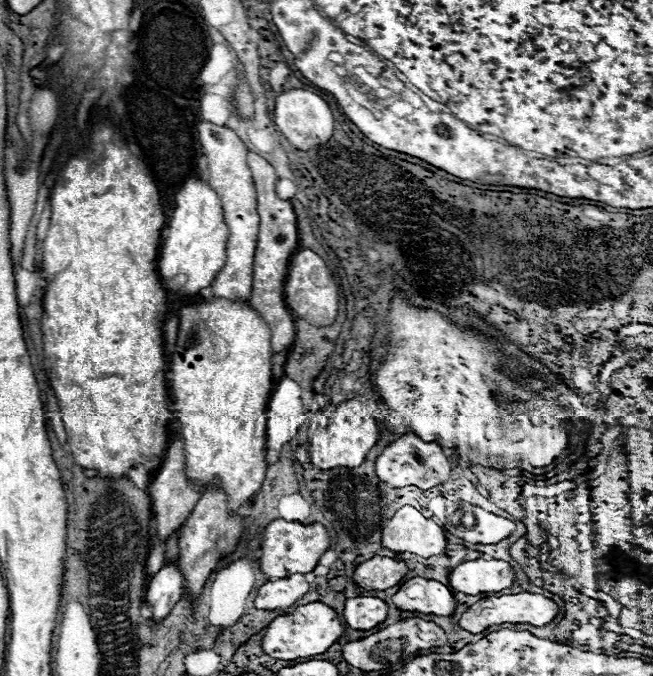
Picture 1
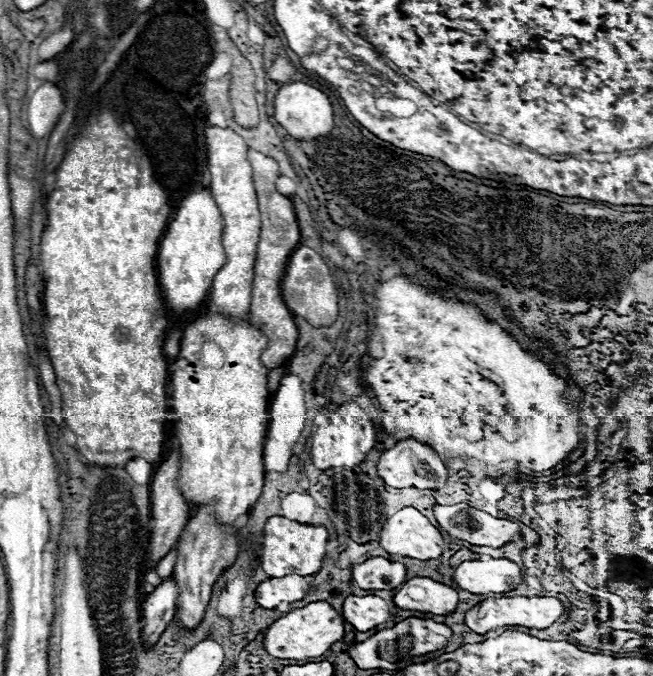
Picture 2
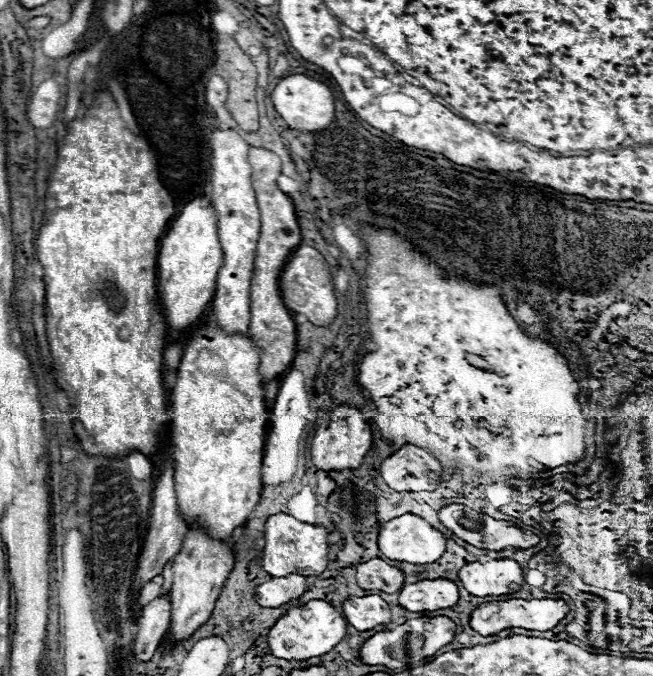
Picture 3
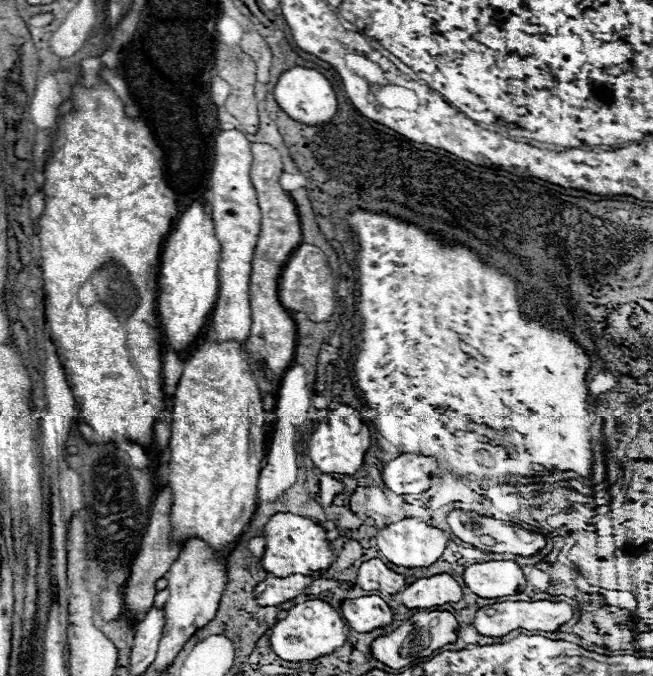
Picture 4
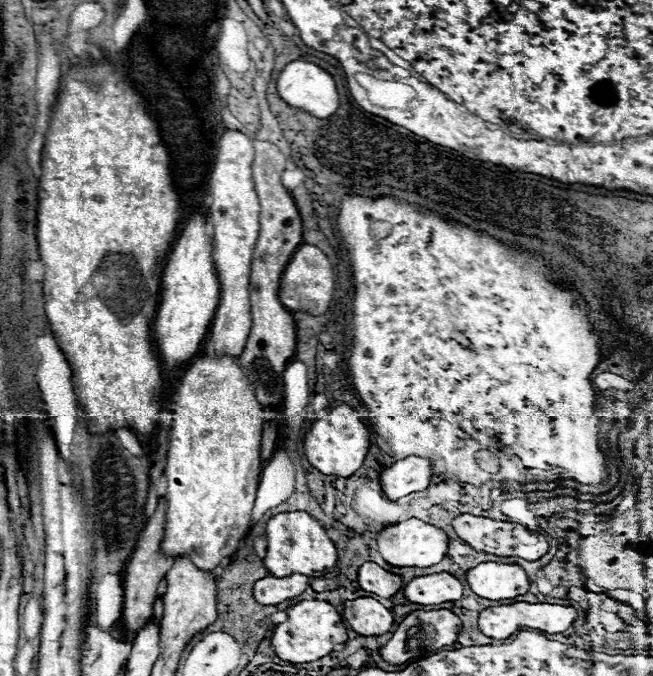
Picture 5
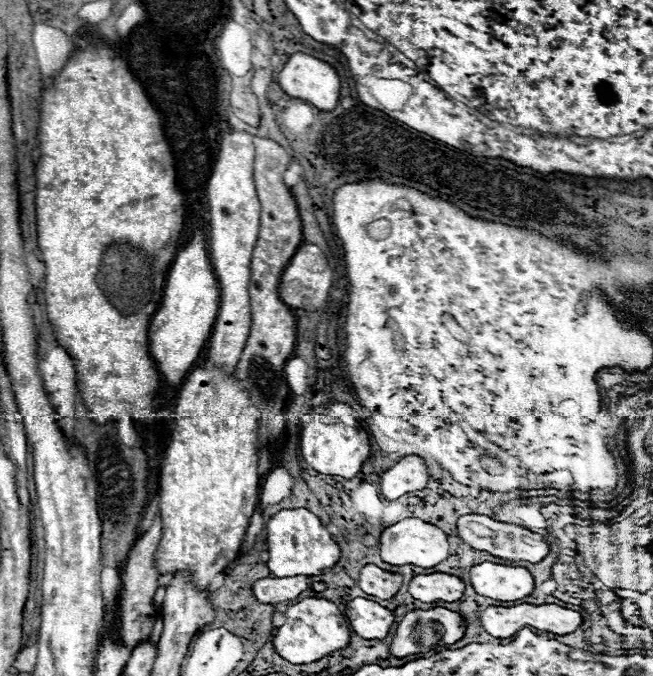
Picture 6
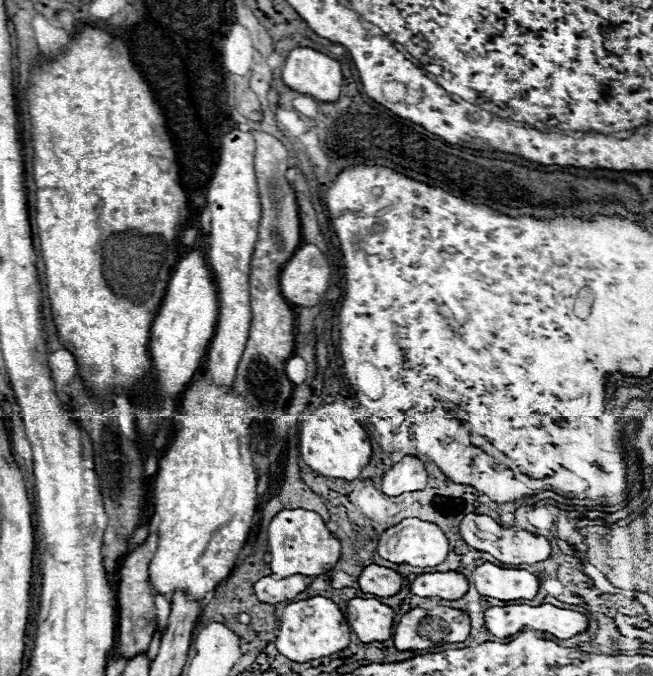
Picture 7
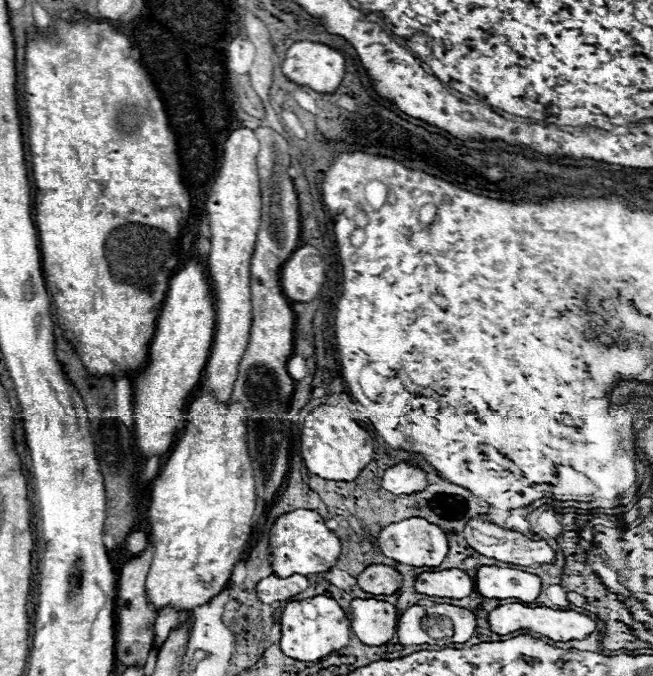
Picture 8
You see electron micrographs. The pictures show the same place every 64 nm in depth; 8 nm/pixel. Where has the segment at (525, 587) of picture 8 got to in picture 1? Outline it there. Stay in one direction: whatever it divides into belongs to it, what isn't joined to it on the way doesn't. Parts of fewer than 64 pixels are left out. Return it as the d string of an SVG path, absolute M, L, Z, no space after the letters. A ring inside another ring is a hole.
M466 560L450 572L450 584L454 590L464 594L500 592L512 588L514 570L504 560Z

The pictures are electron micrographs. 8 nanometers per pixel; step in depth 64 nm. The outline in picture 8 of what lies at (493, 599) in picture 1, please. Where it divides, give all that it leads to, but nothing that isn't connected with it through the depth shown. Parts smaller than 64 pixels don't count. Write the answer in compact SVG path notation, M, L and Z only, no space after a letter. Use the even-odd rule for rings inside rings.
M504 604L504 606L498 606L496 610L492 610L488 614L488 622L490 622L490 628L492 632L504 636L504 634L510 634L510 632L516 632L516 630L530 630L530 632L538 632L554 642L570 642L570 640L584 640L588 638L594 630L598 630L596 622L584 614L578 614L574 610L552 610L548 606L536 606L536 608L530 608L526 604Z

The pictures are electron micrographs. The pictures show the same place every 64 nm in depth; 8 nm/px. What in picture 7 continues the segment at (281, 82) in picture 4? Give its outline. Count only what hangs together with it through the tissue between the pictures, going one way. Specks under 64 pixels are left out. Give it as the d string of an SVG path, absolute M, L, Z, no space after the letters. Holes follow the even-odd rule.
M298 46L284 60L282 80L296 92L324 102L336 102L342 86L342 66L324 52Z

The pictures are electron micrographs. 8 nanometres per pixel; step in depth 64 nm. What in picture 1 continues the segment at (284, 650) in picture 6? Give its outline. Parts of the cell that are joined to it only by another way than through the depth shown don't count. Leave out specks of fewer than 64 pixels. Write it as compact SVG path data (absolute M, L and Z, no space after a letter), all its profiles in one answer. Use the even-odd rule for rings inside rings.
M310 602L306 606L298 606L294 612L274 618L262 638L262 648L268 656L278 660L296 660L310 658L326 652L334 642L342 638L342 622L340 616L326 606L324 602Z

